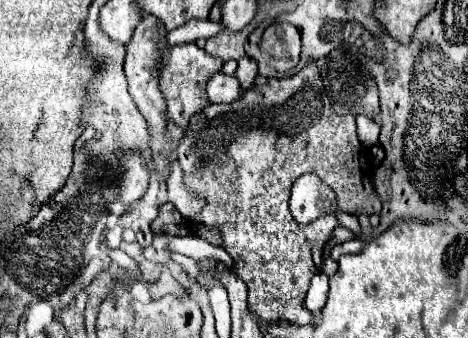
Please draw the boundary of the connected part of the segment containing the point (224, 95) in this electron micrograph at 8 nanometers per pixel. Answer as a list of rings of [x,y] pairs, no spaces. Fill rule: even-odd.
[[[216,72],[210,76],[204,88],[210,102],[232,102],[240,94],[240,82],[236,76],[226,76],[224,72]]]

